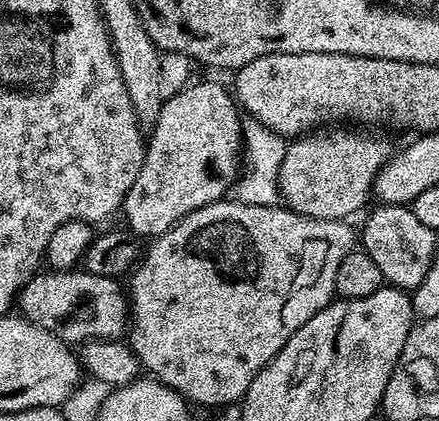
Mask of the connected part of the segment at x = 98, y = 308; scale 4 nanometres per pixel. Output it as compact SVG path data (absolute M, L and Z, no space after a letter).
M85 269L44 272L33 274L20 290L18 307L29 321L71 345L97 339L117 340L125 334L130 303L117 278L92 274Z

